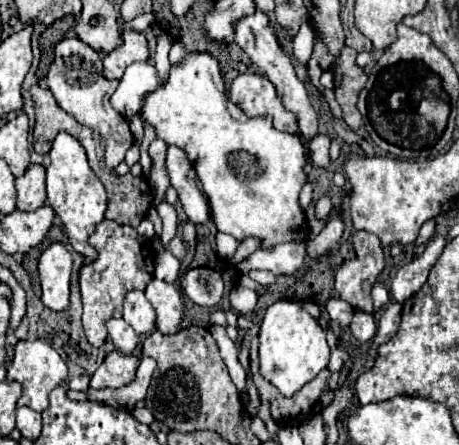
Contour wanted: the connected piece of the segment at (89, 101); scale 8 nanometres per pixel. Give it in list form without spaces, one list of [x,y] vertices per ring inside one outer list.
[[[68,36],[60,40],[54,50],[54,62],[48,70],[46,84],[52,90],[60,108],[64,108],[80,124],[96,130],[102,136],[102,140],[108,146],[104,154],[104,162],[108,168],[116,168],[124,160],[126,150],[134,144],[134,136],[128,128],[128,120],[110,106],[110,96],[118,84],[102,76],[102,58],[98,56],[98,52],[76,36]]]

